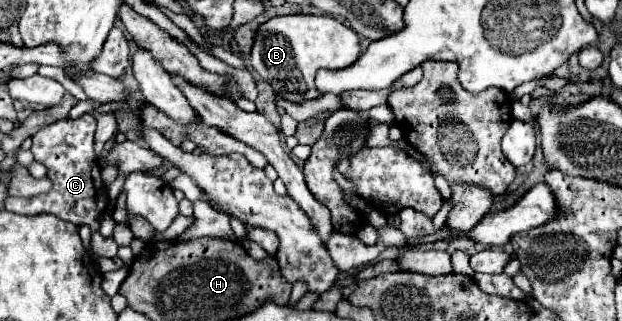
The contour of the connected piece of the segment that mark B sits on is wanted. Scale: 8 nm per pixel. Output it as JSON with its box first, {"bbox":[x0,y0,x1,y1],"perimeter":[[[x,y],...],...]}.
{"bbox":[251,16,361,104],"perimeter":[[[277,16],[259,26],[251,50],[251,64],[257,74],[273,86],[277,96],[301,104],[323,96],[315,90],[317,70],[341,70],[353,66],[361,52],[357,32],[331,16]]]}

